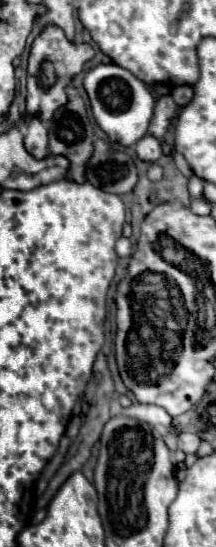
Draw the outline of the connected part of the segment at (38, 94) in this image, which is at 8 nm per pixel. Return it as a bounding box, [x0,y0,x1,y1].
[27,25,95,121]

